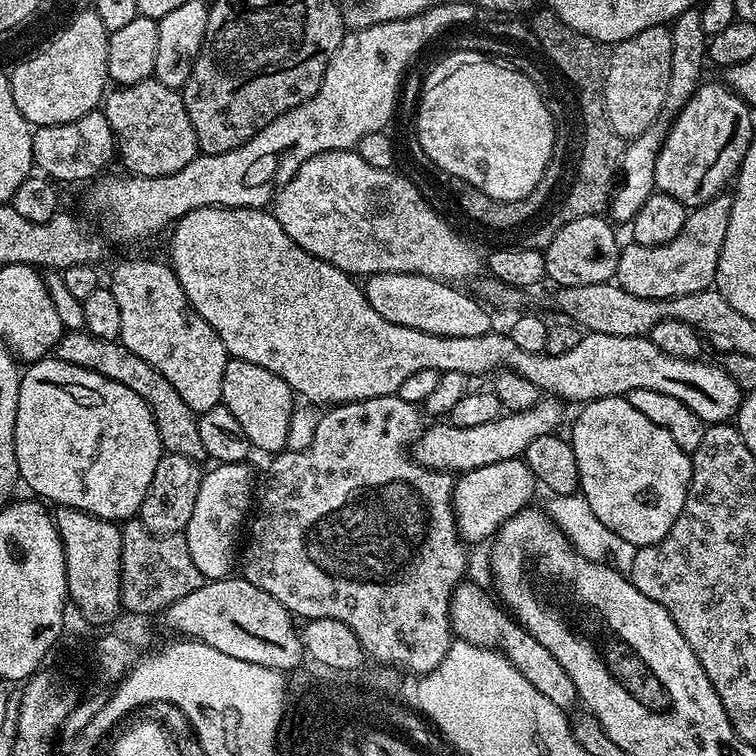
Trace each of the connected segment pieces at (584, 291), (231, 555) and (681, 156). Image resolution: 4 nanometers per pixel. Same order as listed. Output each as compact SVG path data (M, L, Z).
M614 282L560 288L557 293L556 304L568 315L565 317L588 332L601 332L611 336L642 336L651 333L655 324L671 317L669 301L638 298Z
M220 462L217 463L215 466L212 466L216 468L210 469L209 472L207 469L207 471L205 471L203 475L201 475L200 485L198 486L198 490L196 491L196 501L194 502L194 506L192 507L192 513L190 514L190 522L188 523L187 528L184 529L182 535L184 541L188 543L188 549L190 550L190 558L194 558L194 566L198 566L198 570L200 571L201 577L203 577L205 581L222 580L231 577L233 575L232 567L234 567L235 564L237 567L238 545L241 543L242 540L242 532L240 536L240 527L243 526L244 519L246 519L245 520L245 524L246 524L246 521L249 519L250 516L250 509L253 507L254 504L254 492L252 496L252 472L250 469L247 468L246 465L247 463L244 462Z
M701 83L667 129L664 145L656 156L654 174L659 191L695 210L715 200L733 183L740 163L754 138L749 105L731 89Z

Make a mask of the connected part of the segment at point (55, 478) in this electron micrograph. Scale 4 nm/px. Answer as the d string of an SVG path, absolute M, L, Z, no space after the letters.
M55 358L29 363L23 369L18 390L14 450L19 479L26 487L33 488L37 497L64 504L60 506L68 510L88 512L113 522L127 522L139 513L148 487L157 479L156 467L162 455L156 419L148 404L142 402L134 390L102 374L82 370Z

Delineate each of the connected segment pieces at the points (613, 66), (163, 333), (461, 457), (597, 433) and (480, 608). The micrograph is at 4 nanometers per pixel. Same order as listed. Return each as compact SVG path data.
M662 24L650 26L650 30L642 30L642 34L634 34L634 38L626 38L611 49L604 74L604 104L610 126L617 135L623 138L640 136L661 117L666 102L666 90L670 86L671 57L672 30Z
M124 260L113 270L110 287L118 301L118 311L122 314L122 330L118 337L120 343L134 350L142 362L150 362L150 366L154 366L154 370L166 378L171 388L182 394L182 402L186 402L192 412L203 414L221 407L224 375L230 357L222 338L218 338L216 331L192 308L188 295L178 282L176 271L167 263L159 264L156 260Z
M541 398L530 409L521 412L505 411L481 425L443 428L440 425L443 423L433 424L436 425L433 428L431 425L414 445L416 462L424 468L451 470L453 473L463 474L482 466L494 466L494 462L521 459L526 446L530 446L534 438L542 438L555 429L552 427L556 424L556 416L548 409L547 399Z
M607 396L587 401L572 424L570 443L580 471L580 488L585 501L594 510L598 522L618 538L637 546L657 544L674 526L686 502L692 481L692 457L684 452L662 426L650 422L646 414L634 410L623 396Z
M462 582L452 595L452 605L448 615L452 618L452 631L461 640L469 640L486 648L496 649L504 653L506 659L527 678L546 699L552 697L560 705L568 705L574 701L572 692L576 689L570 676L558 666L554 654L542 646L495 599L491 600L476 584Z

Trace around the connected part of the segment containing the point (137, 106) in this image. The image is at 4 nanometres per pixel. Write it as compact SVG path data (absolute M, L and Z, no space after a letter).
M149 78L112 91L107 93L102 111L116 135L118 160L133 172L133 177L173 176L198 155L196 131L190 122L184 97L177 89L167 88L162 82Z

